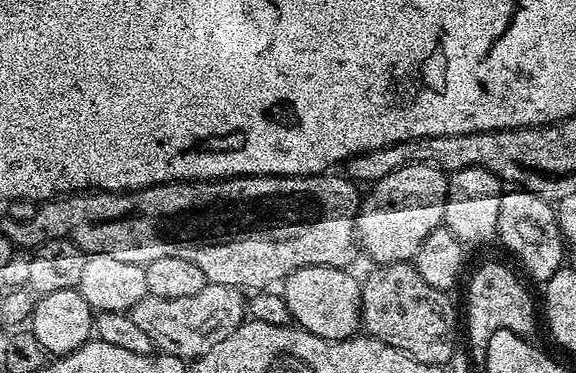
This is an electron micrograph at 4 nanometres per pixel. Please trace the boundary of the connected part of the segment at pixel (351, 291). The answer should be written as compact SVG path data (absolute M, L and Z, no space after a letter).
M307 266L295 270L283 282L283 295L292 323L328 340L347 340L358 335L361 323L361 280L343 268Z

